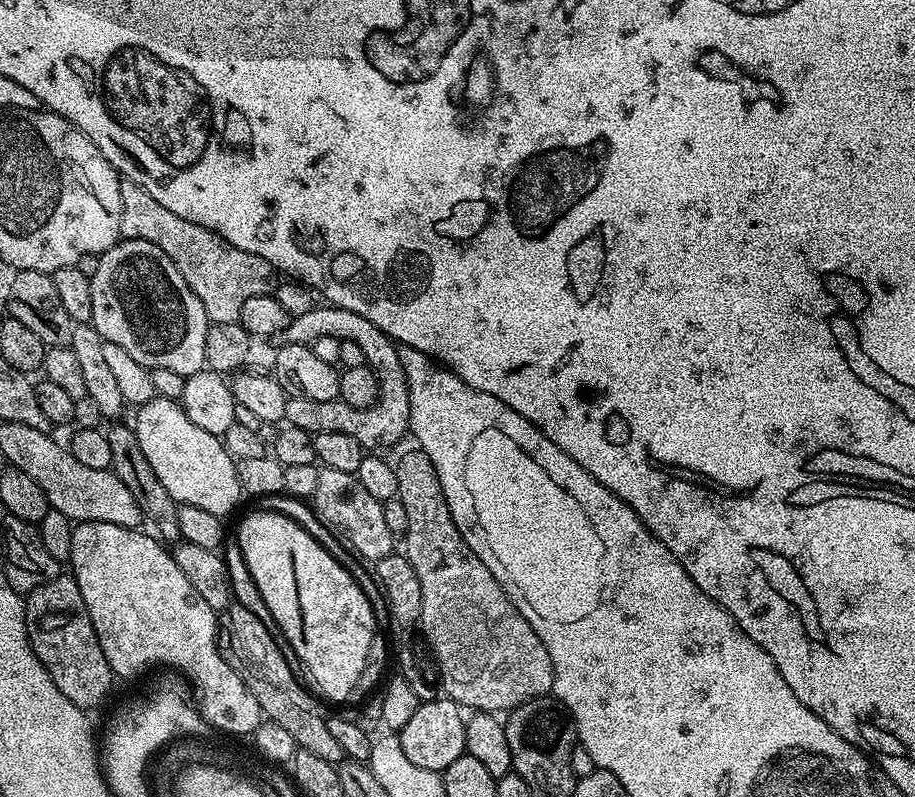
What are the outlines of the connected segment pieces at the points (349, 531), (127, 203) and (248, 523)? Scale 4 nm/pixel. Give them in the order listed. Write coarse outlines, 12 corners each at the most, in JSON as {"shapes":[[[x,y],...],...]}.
{"shapes":[[[320,468],[310,505],[364,560],[393,555],[382,501]],[[121,179],[125,240],[154,242],[214,324],[277,273]],[[280,512],[234,532],[280,635],[348,700],[377,635],[360,584]]]}

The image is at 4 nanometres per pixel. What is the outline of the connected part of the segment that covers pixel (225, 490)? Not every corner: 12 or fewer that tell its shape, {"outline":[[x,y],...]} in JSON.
{"outline":[[183,404],[139,405],[138,444],[178,505],[227,517],[242,500],[223,439]]}

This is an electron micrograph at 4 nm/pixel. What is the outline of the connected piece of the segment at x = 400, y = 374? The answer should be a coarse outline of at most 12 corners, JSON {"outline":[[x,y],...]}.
{"outline":[[317,303],[270,340],[358,342],[378,382],[368,408],[319,424],[365,450],[392,448],[410,429],[400,348],[360,334],[354,310]]}

